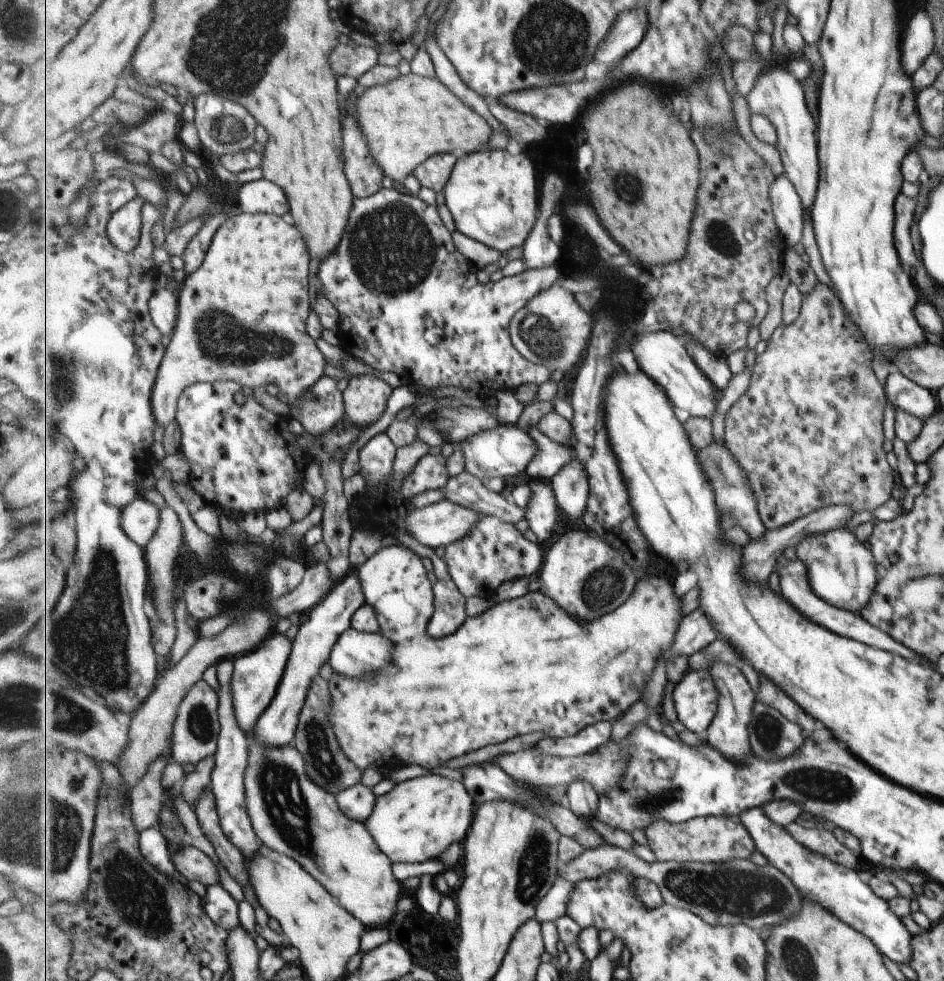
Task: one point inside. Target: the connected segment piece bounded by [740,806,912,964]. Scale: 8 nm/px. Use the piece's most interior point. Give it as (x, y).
(840, 888)

